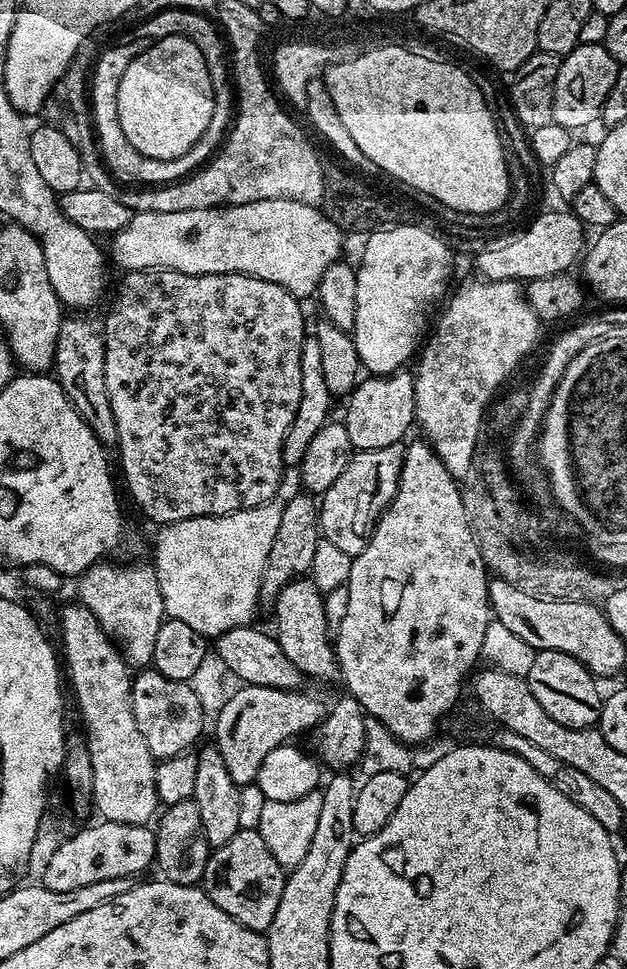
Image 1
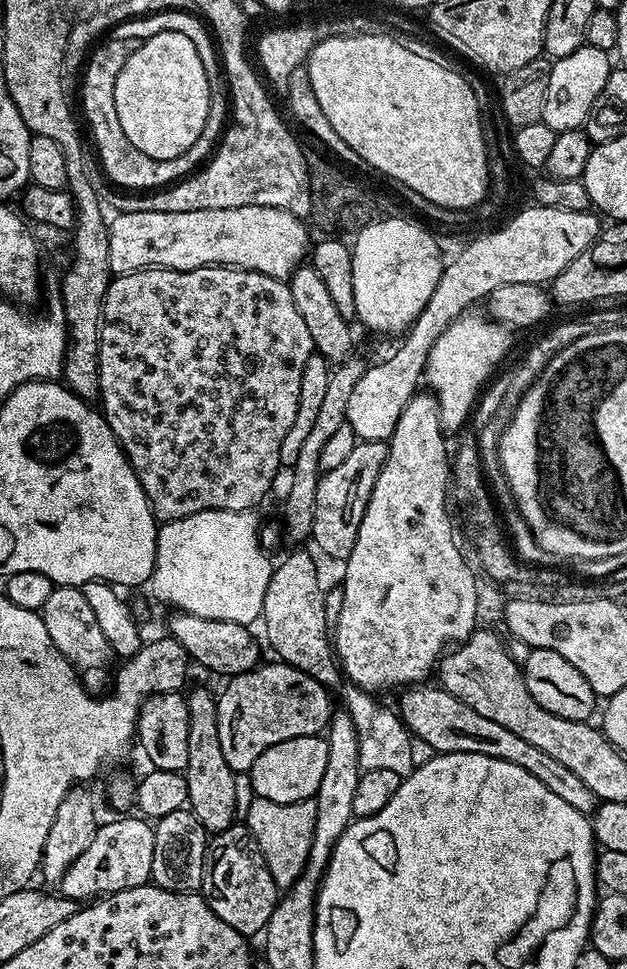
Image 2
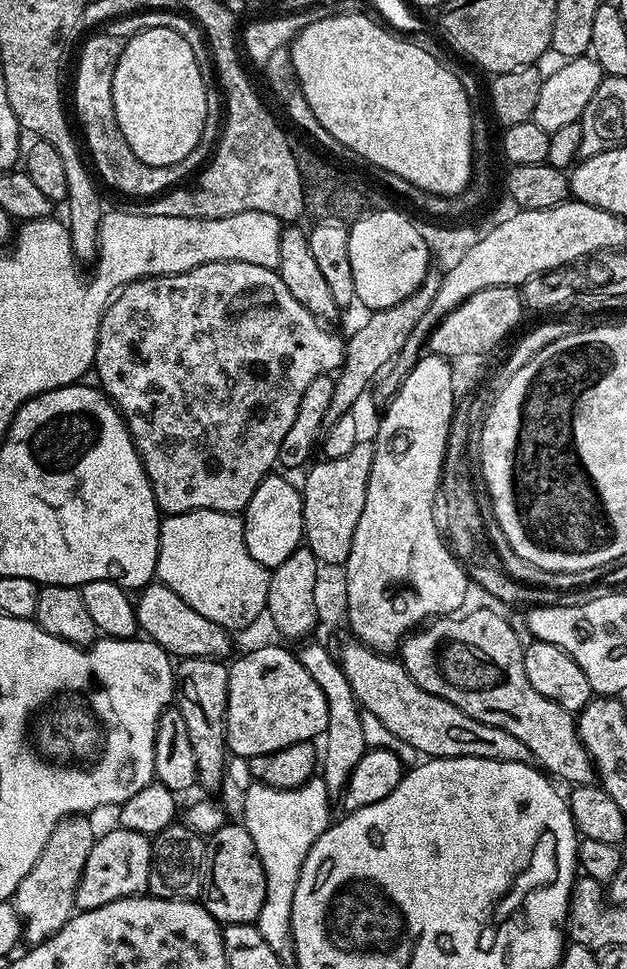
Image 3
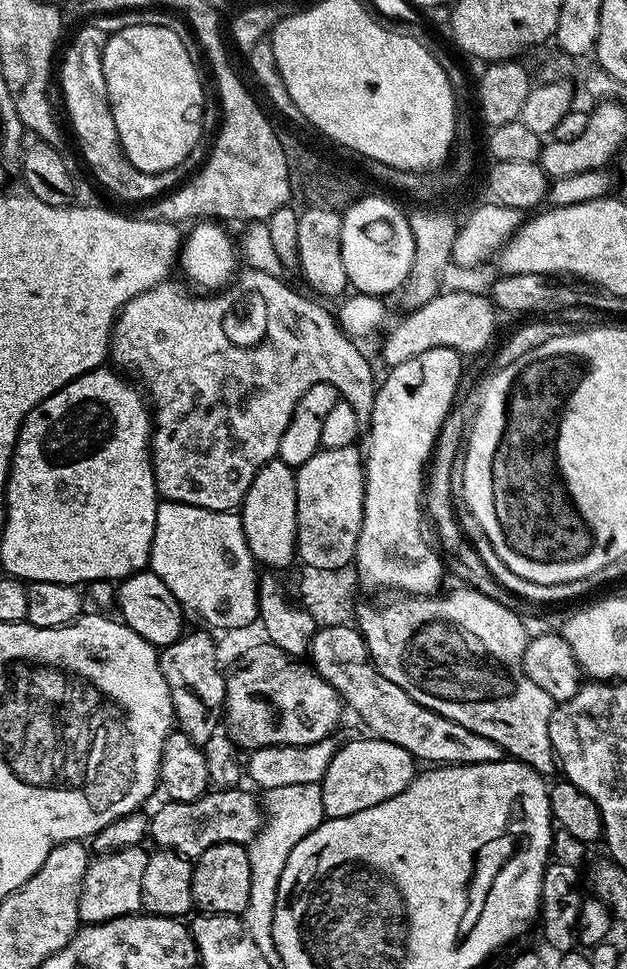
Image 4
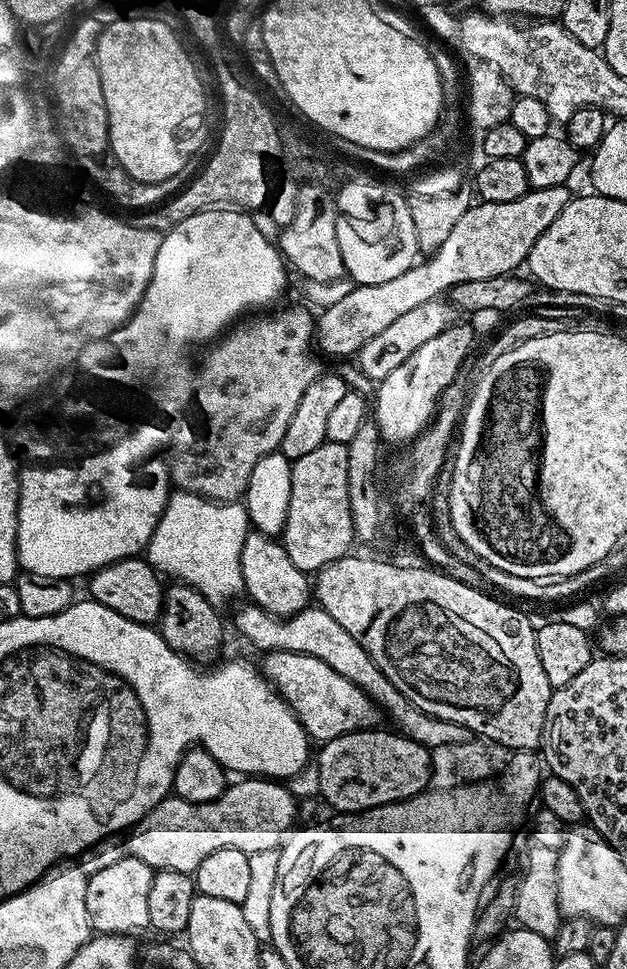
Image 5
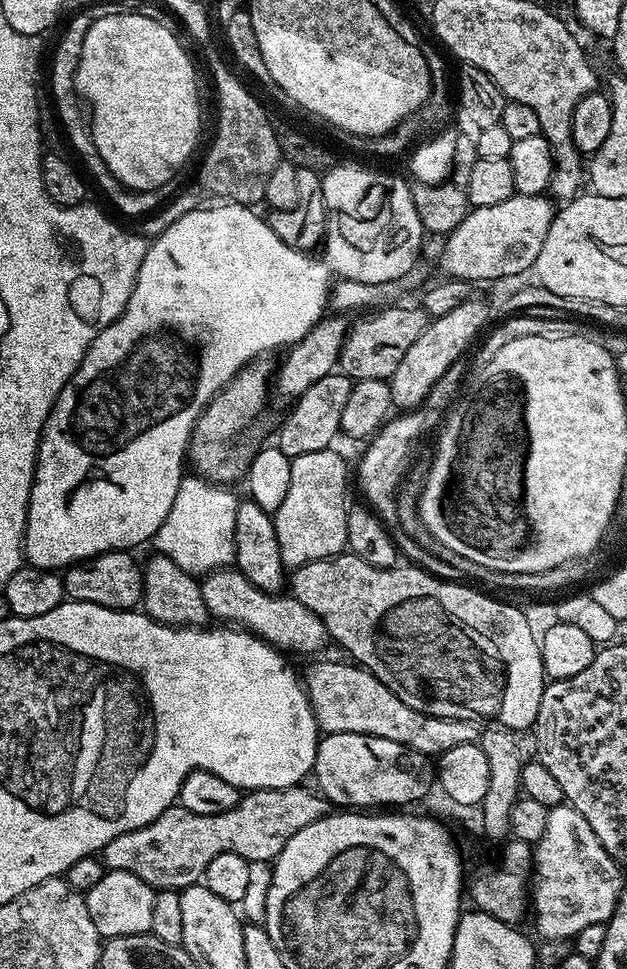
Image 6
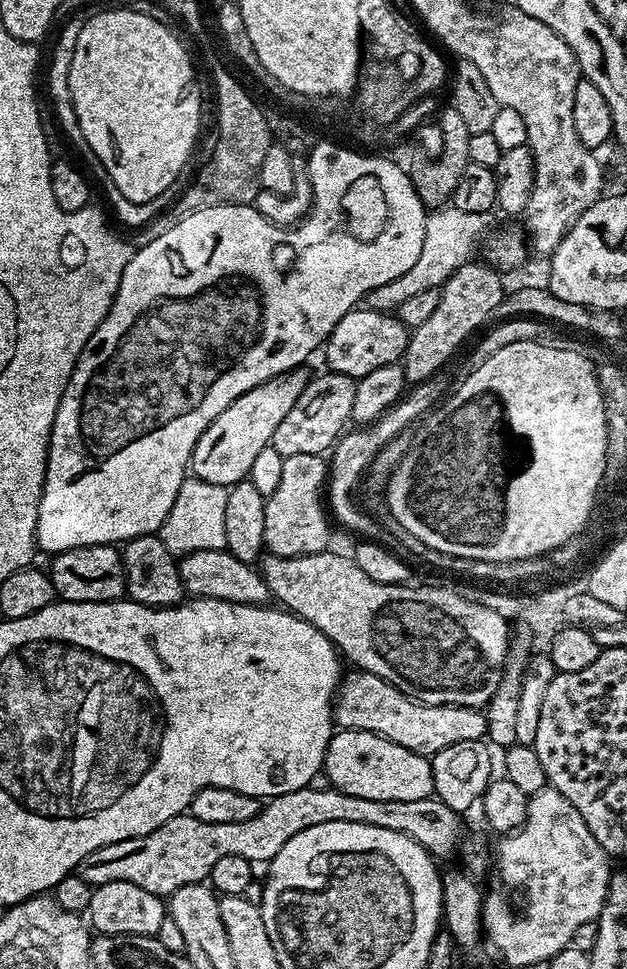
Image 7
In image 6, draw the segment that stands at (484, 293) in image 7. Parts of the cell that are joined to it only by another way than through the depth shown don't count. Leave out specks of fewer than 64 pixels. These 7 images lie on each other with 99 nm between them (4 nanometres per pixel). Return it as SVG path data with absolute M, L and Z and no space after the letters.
M466 299L458 306L454 306L450 314L435 317L424 329L418 342L414 342L410 350L406 350L406 358L398 362L398 370L394 370L390 381L392 403L397 409L407 410L420 405L426 394L430 394L430 386L434 386L434 382L438 382L438 378L442 378L442 374L446 374L446 370L450 370L450 366L461 359L460 355L468 347L471 349L477 343L478 337L485 331L484 323L488 320L488 308L482 301L476 299Z

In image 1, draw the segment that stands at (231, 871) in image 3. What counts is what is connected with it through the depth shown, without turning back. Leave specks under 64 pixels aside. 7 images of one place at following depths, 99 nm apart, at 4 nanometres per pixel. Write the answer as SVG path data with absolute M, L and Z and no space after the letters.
M241 828L230 842L211 849L202 887L214 906L226 910L230 918L250 930L267 933L270 922L274 922L274 910L278 910L278 901L282 899L285 879L286 871L266 846L262 834L256 828Z

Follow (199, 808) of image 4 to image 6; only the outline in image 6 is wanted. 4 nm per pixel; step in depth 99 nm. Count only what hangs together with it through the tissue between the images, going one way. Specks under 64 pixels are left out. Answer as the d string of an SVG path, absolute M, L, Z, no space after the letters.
M301 786L294 788L258 788L241 795L238 806L234 810L226 810L222 814L194 814L179 806L167 808L154 822L129 832L123 832L102 849L102 863L105 869L114 872L129 872L142 882L146 882L153 890L183 890L197 883L203 877L206 866L214 862L218 854L238 854L249 861L275 861L280 851L298 834L298 830L306 830L323 816L329 815L330 804L323 796L306 790Z

